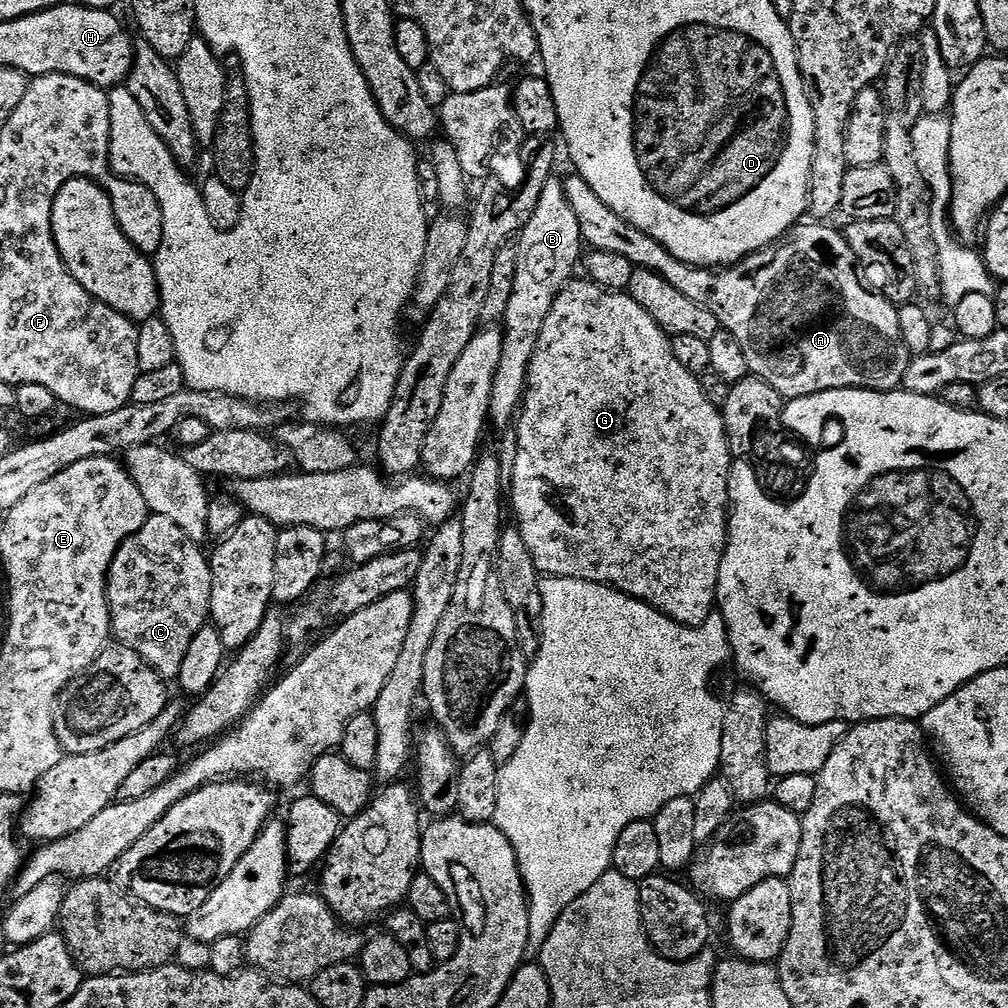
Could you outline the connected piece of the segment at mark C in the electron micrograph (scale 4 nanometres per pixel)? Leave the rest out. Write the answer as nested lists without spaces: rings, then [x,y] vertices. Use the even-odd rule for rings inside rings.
[[[149,515],[148,520],[116,551],[108,574],[108,604],[111,606],[115,639],[134,649],[164,679],[179,677],[186,651],[198,630],[211,619],[210,598],[213,596],[213,572],[207,553],[170,518]]]

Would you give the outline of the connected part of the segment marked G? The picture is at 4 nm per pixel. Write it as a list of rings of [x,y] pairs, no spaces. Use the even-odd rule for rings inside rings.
[[[573,278],[561,288],[554,298],[554,306],[550,306],[550,314],[546,314],[545,326],[529,363],[527,387],[522,392],[515,430],[516,461],[512,468],[510,464],[510,508],[516,511],[515,523],[526,538],[526,546],[530,546],[530,554],[534,554],[539,572],[545,577],[561,576],[606,584],[651,604],[664,616],[691,628],[709,623],[708,615],[717,607],[720,563],[728,545],[728,477],[732,475],[734,457],[728,449],[721,409],[708,400],[699,379],[674,358],[668,333],[656,325],[654,318],[650,318],[627,291],[607,292],[587,278]]]

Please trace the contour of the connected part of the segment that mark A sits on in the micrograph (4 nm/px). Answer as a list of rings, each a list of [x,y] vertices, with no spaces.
[[[575,174],[565,175],[563,181],[566,198],[574,209],[574,218],[578,218],[580,239],[589,249],[618,254],[622,258],[630,258],[630,262],[637,268],[654,270],[662,278],[666,278],[666,282],[670,282],[670,286],[674,286],[676,290],[686,294],[686,298],[698,302],[698,306],[706,306],[706,310],[710,310],[710,314],[714,314],[714,318],[718,318],[721,329],[734,334],[734,338],[738,338],[738,342],[742,345],[742,351],[746,353],[749,373],[770,382],[770,386],[774,386],[774,390],[778,390],[778,394],[783,396],[785,401],[797,400],[803,396],[818,394],[826,390],[842,390],[843,388],[865,388],[871,392],[894,392],[903,385],[908,367],[912,365],[913,355],[912,351],[906,346],[906,338],[902,338],[902,325],[898,322],[899,307],[891,304],[885,296],[880,296],[872,291],[864,283],[861,273],[858,271],[854,250],[848,245],[847,235],[841,229],[839,232],[836,228],[827,228],[829,225],[824,222],[811,222],[812,224],[801,222],[775,246],[759,248],[758,251],[751,252],[747,258],[738,261],[737,264],[725,266],[719,270],[699,268],[674,258],[674,254],[670,254],[666,250],[666,246],[662,246],[662,242],[658,242],[653,236],[642,230],[638,230],[634,225],[628,224],[626,218],[614,214],[614,210],[610,210],[610,206],[606,206],[606,202],[602,202],[602,198],[598,198],[598,194],[594,194],[594,190],[590,190],[590,186],[580,176]]]

